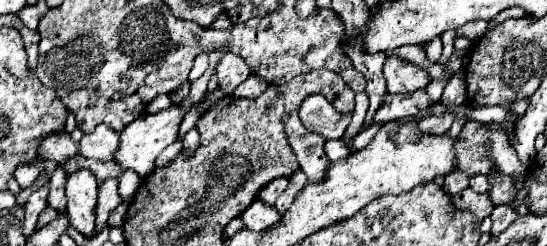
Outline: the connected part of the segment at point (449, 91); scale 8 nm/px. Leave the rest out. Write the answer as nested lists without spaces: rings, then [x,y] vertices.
[[[456,73],[452,75],[452,79],[448,81],[448,85],[444,87],[444,93],[442,93],[442,103],[454,103],[454,105],[460,105],[460,103],[466,103],[466,83],[464,83],[464,73]]]

